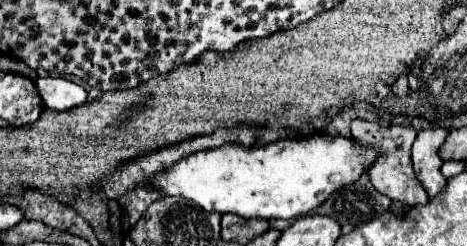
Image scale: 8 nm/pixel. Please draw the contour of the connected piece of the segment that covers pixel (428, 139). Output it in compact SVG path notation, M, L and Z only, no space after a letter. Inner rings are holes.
M427 129L421 131L413 143L413 155L411 155L413 171L431 199L441 191L445 191L447 185L447 179L441 175L443 161L437 155L447 133L449 133L447 129Z

